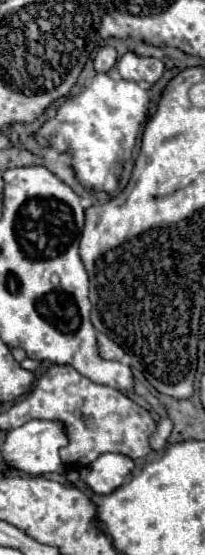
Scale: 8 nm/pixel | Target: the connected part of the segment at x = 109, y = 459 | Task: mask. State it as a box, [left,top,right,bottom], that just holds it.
[80,454,134,494]

